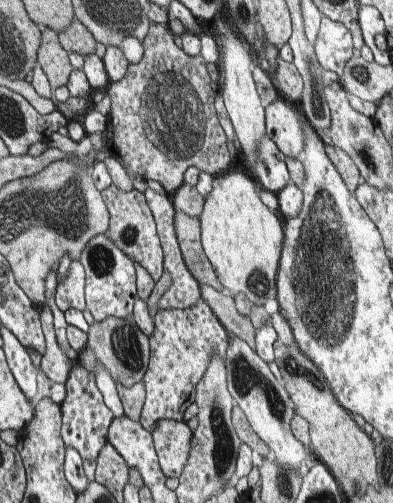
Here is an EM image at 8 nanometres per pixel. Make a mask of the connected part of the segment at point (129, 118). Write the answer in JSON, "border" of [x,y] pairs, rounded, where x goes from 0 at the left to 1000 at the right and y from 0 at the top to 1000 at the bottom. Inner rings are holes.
{"border":[[[394,46],[387,50],[384,62],[377,64],[372,76],[364,80],[366,107],[361,119],[341,129],[333,129],[326,147],[316,151],[305,163],[282,163],[270,179],[267,187],[280,191],[280,227],[275,227],[275,247],[270,250],[270,286],[285,302],[285,312],[295,314],[316,338],[321,338],[326,350],[336,356],[341,350],[361,350],[369,358],[392,358],[392,362],[407,362],[415,370],[422,386],[438,386],[466,370],[466,356],[473,350],[478,334],[499,330],[504,338],[527,342],[542,350],[552,350],[560,342],[570,342],[580,330],[585,330],[585,306],[580,306],[580,290],[575,290],[575,270],[570,260],[560,254],[555,239],[550,239],[550,223],[545,223],[545,191],[555,193],[555,167],[539,161],[534,147],[529,147],[529,131],[514,109],[478,111],[463,93],[445,85],[448,72],[435,64],[422,48]]]}

